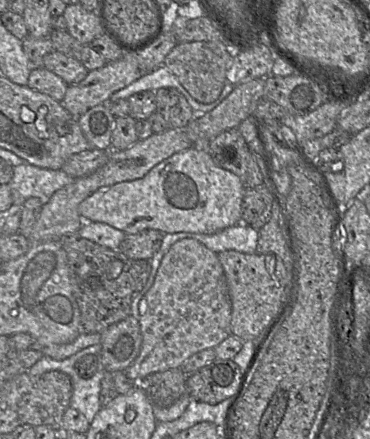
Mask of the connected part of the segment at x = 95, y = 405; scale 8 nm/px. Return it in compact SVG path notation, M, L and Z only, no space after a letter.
M74 354L64 363L40 361L35 367L24 369L31 375L40 375L48 371L57 370L67 374L72 383L72 396L70 407L81 412L89 423L93 421L96 414L100 411L100 390L101 381L106 370L99 370L90 378L82 378L75 369L75 364L80 360Z

